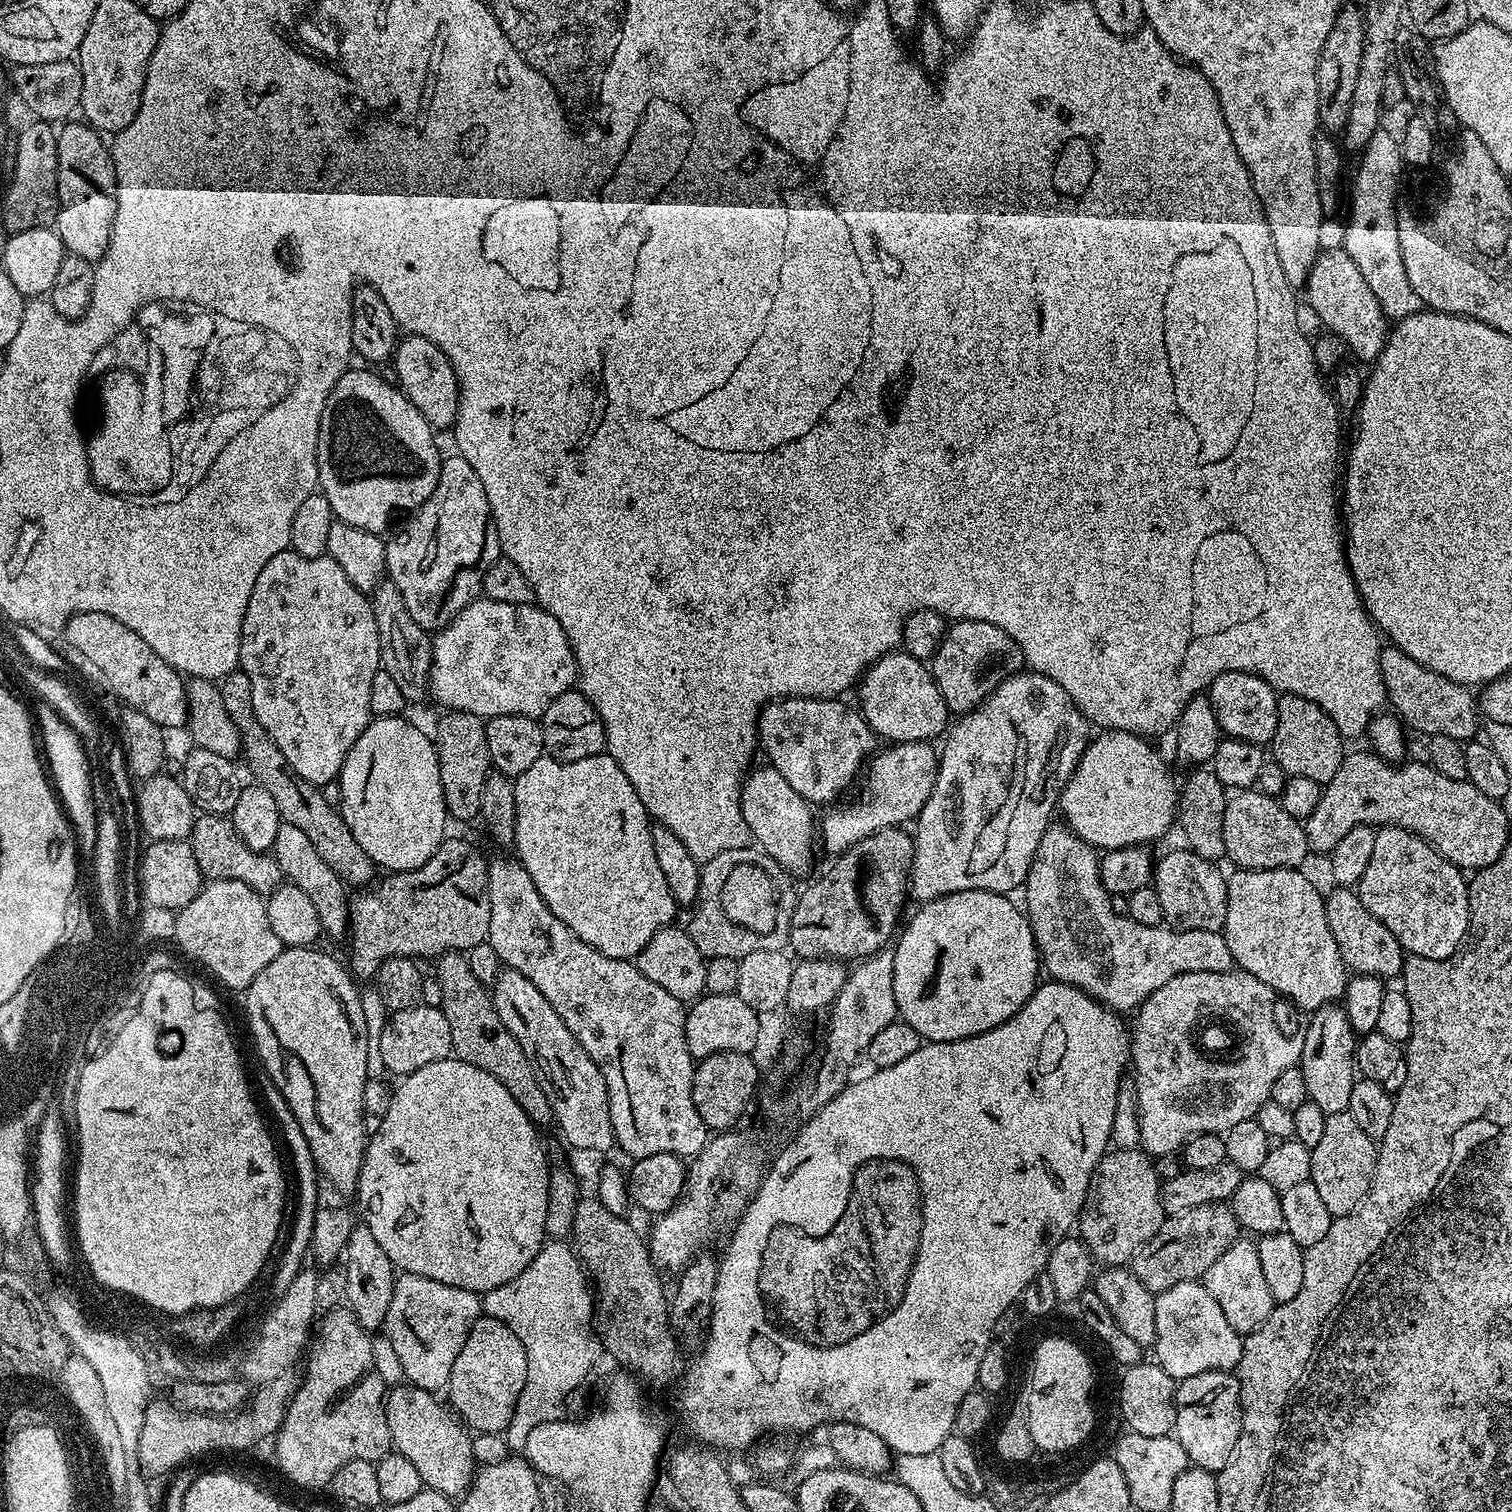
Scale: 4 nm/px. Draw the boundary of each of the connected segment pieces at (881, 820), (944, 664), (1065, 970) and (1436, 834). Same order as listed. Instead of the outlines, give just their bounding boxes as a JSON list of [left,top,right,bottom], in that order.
[[818,740,940,854],[930,620,1025,714],[1022,823,1234,1014],[1303,750,1510,870]]

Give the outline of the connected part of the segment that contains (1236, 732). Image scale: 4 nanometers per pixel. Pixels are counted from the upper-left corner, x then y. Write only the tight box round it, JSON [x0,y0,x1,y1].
[1206,672,1278,745]

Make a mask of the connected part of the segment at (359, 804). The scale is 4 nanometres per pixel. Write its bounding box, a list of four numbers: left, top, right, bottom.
[338,715,449,872]

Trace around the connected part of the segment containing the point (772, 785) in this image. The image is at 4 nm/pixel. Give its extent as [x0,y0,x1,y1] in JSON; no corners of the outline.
[740,767,816,877]

